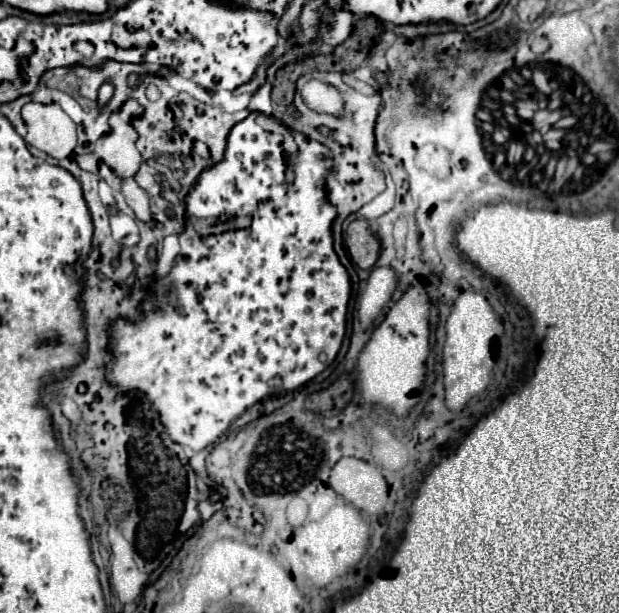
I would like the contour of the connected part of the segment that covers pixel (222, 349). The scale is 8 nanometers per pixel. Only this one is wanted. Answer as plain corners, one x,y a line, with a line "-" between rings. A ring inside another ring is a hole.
252,113
248,119
244,119
242,123
236,123
232,127
230,139
228,139
228,147
226,147
226,155
222,159
222,163
202,171
198,183
192,187
192,191
186,197
186,213
188,217
196,217
196,219
220,219
226,229
220,233
210,233
210,235
199,236
192,227
185,227
184,231
178,235
180,244
180,255
176,259
174,269
170,271
168,277
158,277
158,285
174,285
176,287
176,309
172,309
172,339
164,341
164,355
132,355
130,357
116,357
110,371
108,371
108,381
114,383
122,393
128,393
130,389
140,389
144,391
152,405
158,409
160,419
164,423
164,427
168,429
170,437
176,443
182,443
186,449
192,451
202,451
204,447
216,443
226,431
228,427
244,413
248,411
254,403
262,403
268,395
270,397
282,397
288,391
298,389
300,385
312,381
318,373
322,373
338,355
342,339
344,339
344,317
348,311
348,299
350,299
350,279
346,269
342,267
342,263
338,261
338,255
332,249
332,233
330,233
330,225
336,217
334,207
328,203
326,199
326,179
328,179
328,171
332,167
332,159
330,155
326,155
326,147
322,147
320,143
308,141
304,135
300,133
292,133
294,141
300,145
298,155
294,157
294,181
288,183
286,181
286,171
288,171
288,159
282,151
282,141
276,133
270,133
262,127
262,123
258,123
256,113
-
242,219
250,219
248,223
234,225
236,221

